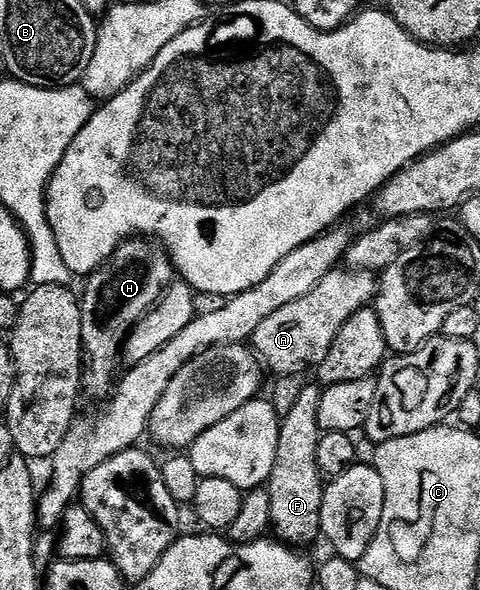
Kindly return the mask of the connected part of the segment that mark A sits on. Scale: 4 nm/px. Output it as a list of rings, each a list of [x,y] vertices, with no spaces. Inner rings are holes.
[[[331,270],[302,300],[294,300],[294,304],[286,304],[286,308],[278,308],[274,316],[262,320],[252,333],[251,349],[276,376],[303,371],[303,366],[315,367],[326,352],[330,352],[330,344],[334,344],[334,336],[342,332],[342,324],[375,299],[377,289],[378,278],[371,270]]]

